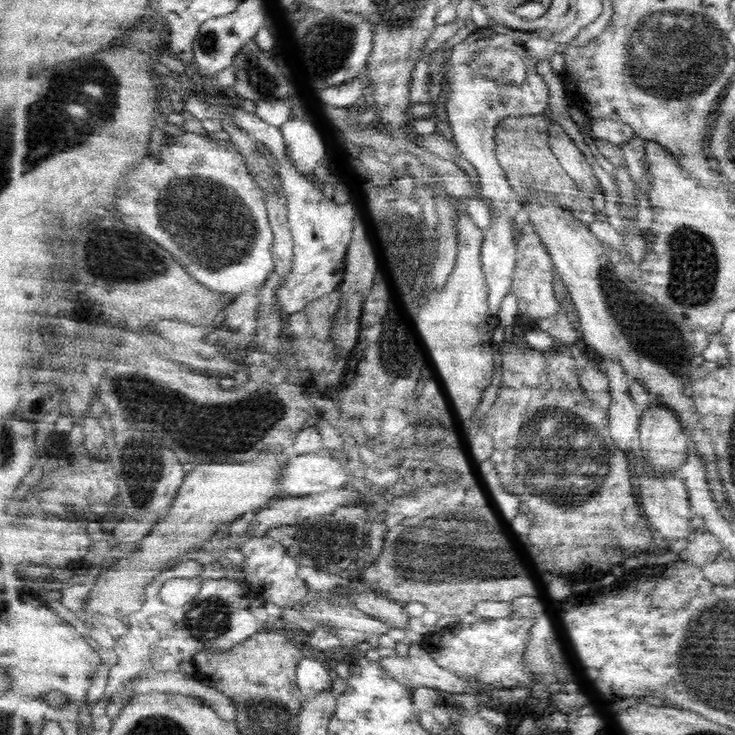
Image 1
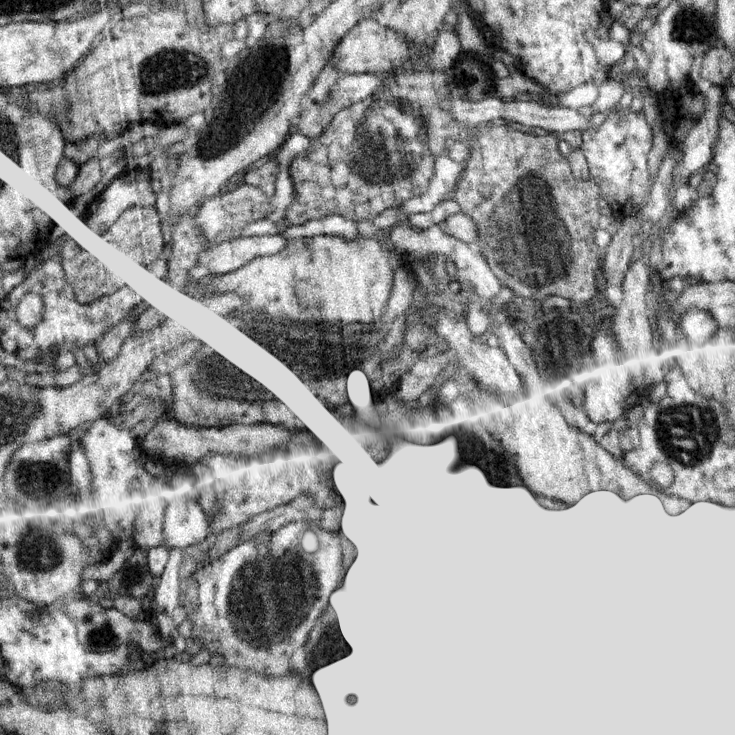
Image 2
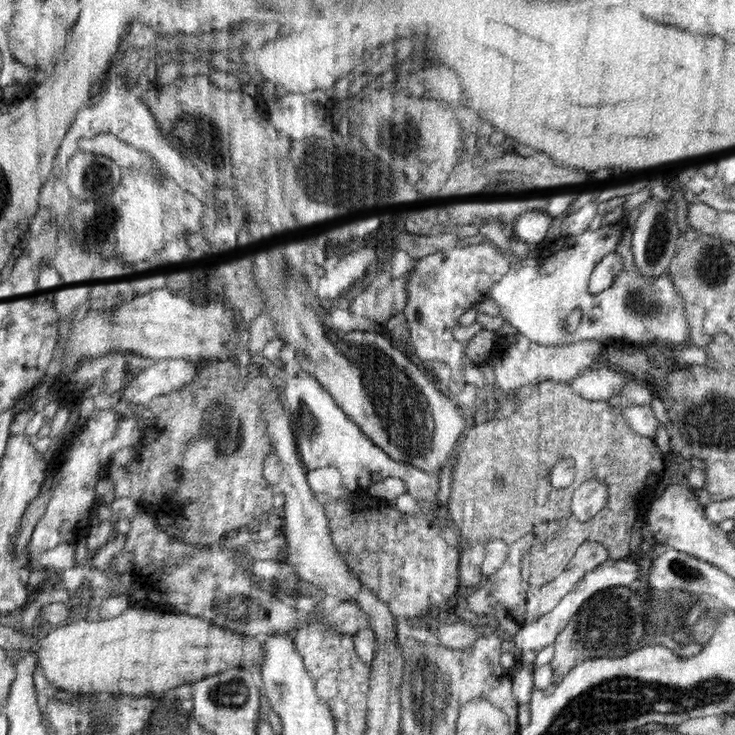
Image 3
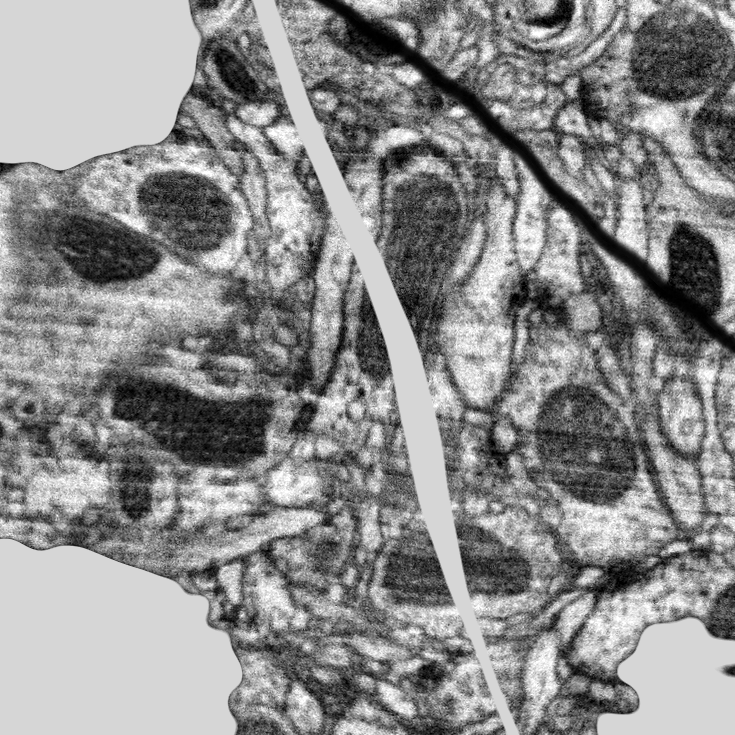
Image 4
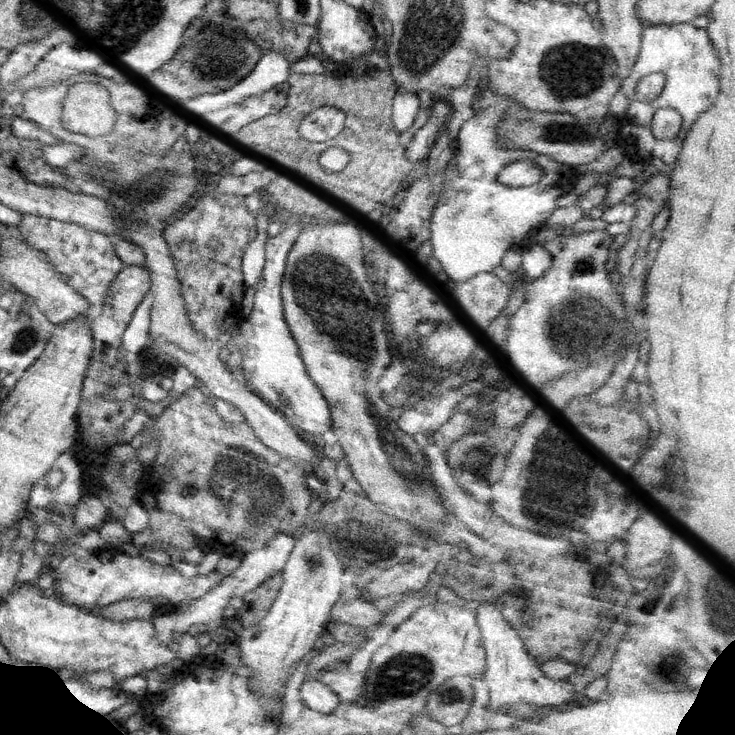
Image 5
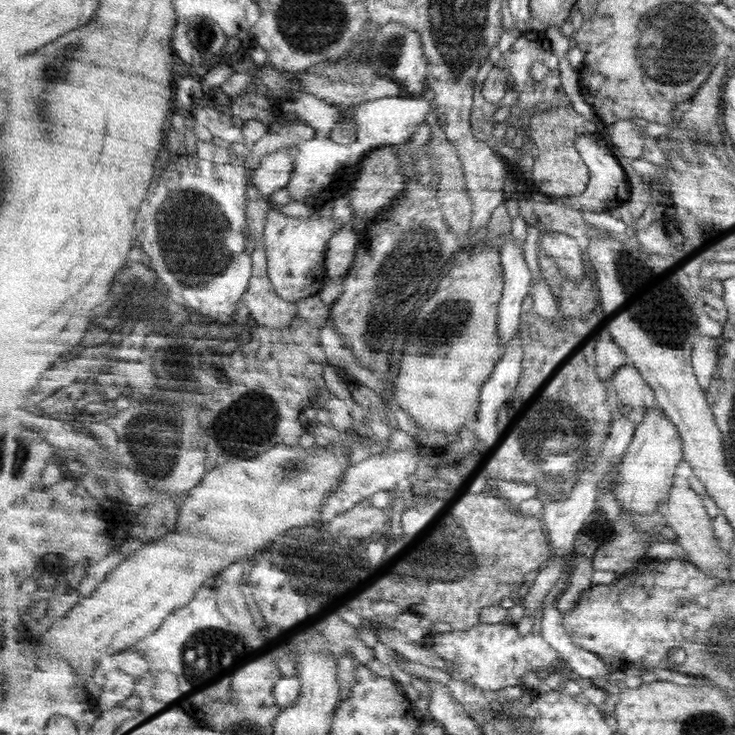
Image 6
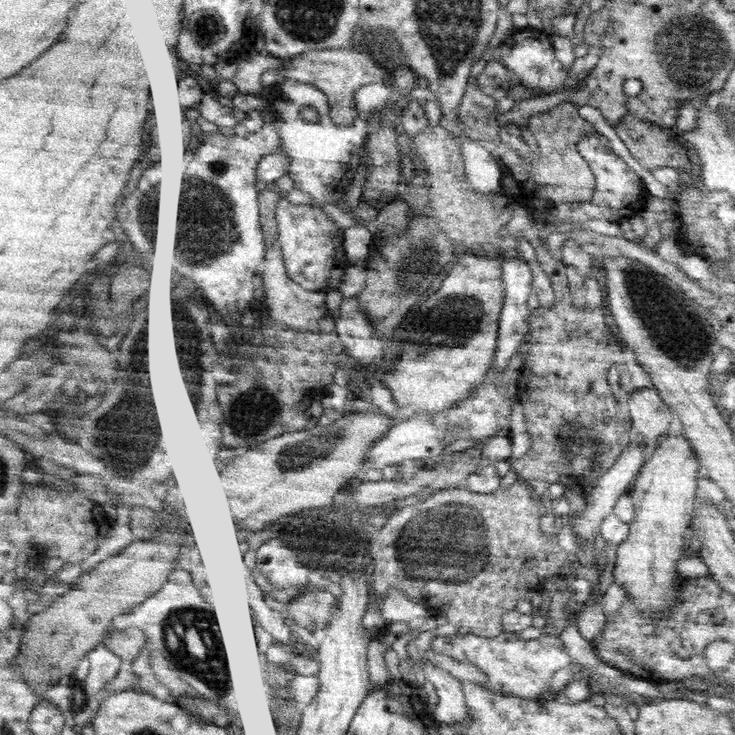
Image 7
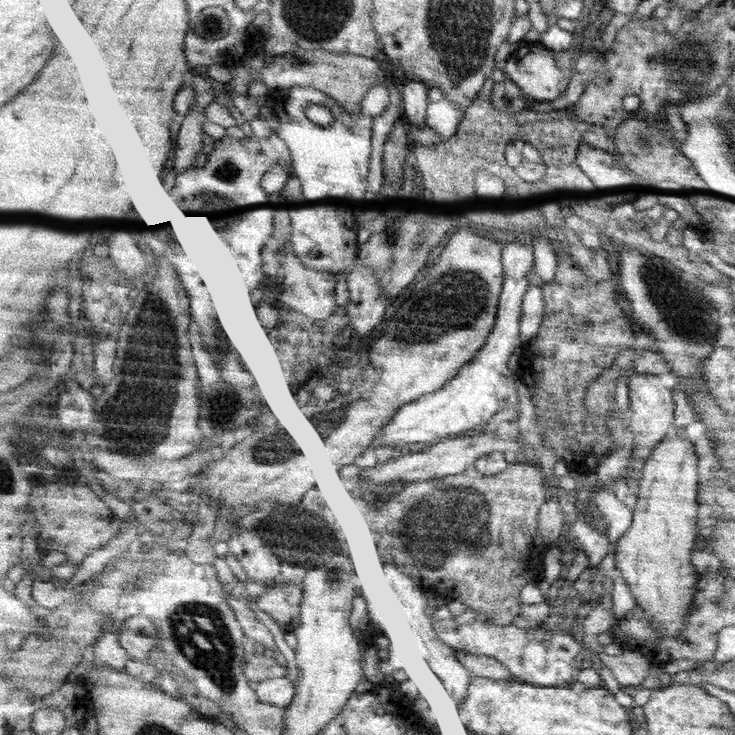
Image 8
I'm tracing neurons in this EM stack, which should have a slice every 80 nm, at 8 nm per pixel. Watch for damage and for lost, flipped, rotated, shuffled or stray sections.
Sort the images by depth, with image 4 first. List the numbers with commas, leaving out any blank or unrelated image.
4, 1, 2, 6, 7, 8, 5, 3

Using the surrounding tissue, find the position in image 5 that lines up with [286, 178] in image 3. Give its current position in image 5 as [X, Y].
[533, 525]

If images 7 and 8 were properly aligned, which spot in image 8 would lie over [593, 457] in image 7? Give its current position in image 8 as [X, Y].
[598, 444]

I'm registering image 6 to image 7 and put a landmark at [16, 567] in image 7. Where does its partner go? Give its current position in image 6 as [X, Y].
[33, 570]

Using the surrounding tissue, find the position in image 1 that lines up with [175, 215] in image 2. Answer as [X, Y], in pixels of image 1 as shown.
[549, 224]

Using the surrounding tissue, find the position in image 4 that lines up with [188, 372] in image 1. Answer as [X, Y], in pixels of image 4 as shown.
[183, 366]

